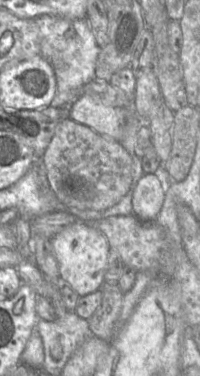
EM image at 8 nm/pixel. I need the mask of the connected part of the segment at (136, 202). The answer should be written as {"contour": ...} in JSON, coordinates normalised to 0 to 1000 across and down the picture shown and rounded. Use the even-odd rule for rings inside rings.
{"contour":[[[720,460],[660,521],[665,566],[710,588],[775,588],[825,529],[825,495],[775,463]]]}

